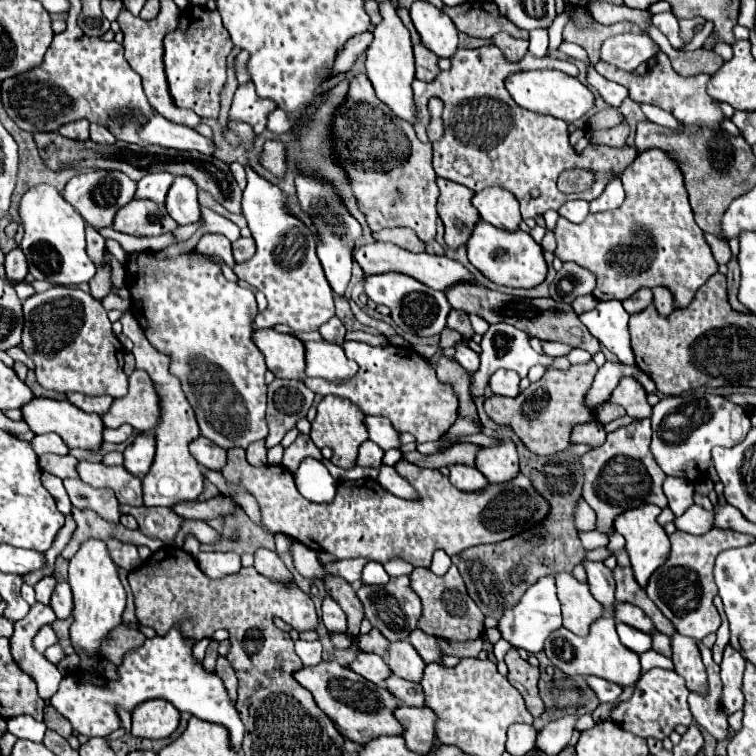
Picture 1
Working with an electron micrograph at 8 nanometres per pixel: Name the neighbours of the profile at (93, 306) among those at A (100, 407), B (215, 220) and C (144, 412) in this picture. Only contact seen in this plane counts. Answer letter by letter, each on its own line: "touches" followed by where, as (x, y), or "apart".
A: touches (91, 396)
B: apart
C: touches (127, 391)

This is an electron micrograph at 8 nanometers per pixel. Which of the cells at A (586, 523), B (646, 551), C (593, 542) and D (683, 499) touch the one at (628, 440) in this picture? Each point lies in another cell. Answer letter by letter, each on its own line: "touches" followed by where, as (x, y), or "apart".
A: touches (591, 508)
B: touches (635, 508)
C: touches (601, 532)
D: touches (664, 492)

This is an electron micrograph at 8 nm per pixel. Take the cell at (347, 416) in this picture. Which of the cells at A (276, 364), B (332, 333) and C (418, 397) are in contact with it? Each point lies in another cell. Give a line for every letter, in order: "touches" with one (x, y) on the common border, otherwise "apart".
A: apart
B: apart
C: touches (348, 399)

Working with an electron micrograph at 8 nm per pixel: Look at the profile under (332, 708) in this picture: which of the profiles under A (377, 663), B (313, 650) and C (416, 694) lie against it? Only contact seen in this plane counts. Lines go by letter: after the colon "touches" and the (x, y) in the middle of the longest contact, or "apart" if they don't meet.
A: touches (365, 677)
B: touches (312, 665)
C: touches (392, 694)

